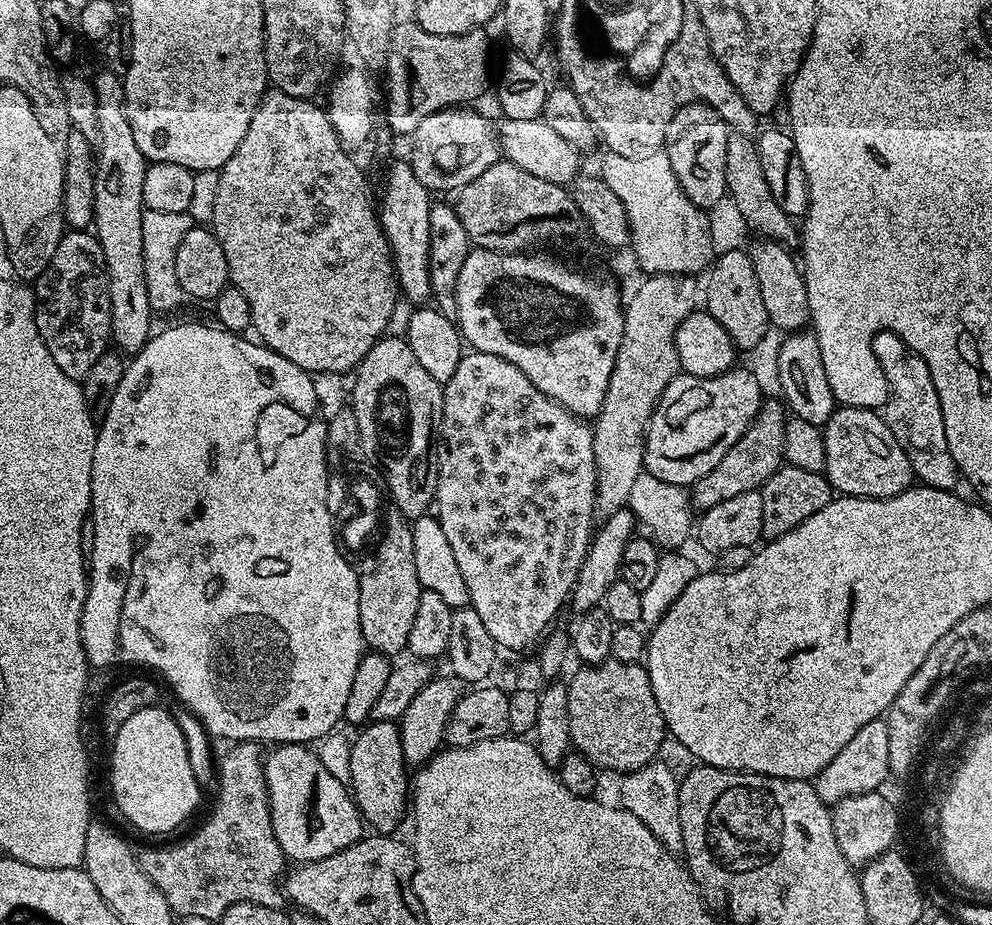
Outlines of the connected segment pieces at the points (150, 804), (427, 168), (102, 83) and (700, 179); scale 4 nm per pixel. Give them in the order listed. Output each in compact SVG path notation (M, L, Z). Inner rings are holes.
M153 706L146 710L138 710L138 714L131 716L128 721L123 724L122 730L118 730L118 734L111 741L112 744L112 796L116 799L116 808L137 828L140 832L172 832L192 811L196 808L196 803L200 800L200 792L202 785L194 778L194 773L190 770L190 763L186 752L186 742L183 740L183 732L179 728L179 723L175 721L171 711L163 712L160 706Z
M456 106L441 108L439 112L422 118L422 122L418 122L418 126L410 134L412 169L418 177L418 182L422 182L422 186L426 186L428 191L433 194L439 194L439 192L455 193L457 190L466 187L470 182L474 182L474 178L478 178L478 174L482 174L482 170L494 166L502 159L497 125L491 124L480 112L464 111L468 110L461 110Z
M100 70L91 81L98 102L100 143L94 156L96 174L96 201L94 210L94 235L102 246L102 258L106 258L110 314L112 315L112 339L127 354L135 354L150 339L148 327L154 313L146 294L146 262L142 258L142 218L145 214L142 202L142 182L146 179L149 161L145 160L138 142L134 142L134 130L126 118L124 105L124 81L110 71Z
M695 103L682 106L678 114L670 122L666 130L666 138L662 142L663 151L668 153L670 166L674 166L674 174L682 186L682 190L699 208L712 210L712 207L726 196L726 142L730 129L727 122L720 117L709 104Z

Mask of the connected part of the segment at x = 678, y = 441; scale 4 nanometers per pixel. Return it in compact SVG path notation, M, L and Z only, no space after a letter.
M729 370L721 376L677 374L673 377L657 402L644 438L644 466L649 474L662 482L690 486L702 478L702 474L710 474L710 470L726 458L726 450L730 450L730 446L734 446L734 442L738 442L738 438L742 438L744 431L755 422L762 403L755 374L736 371Z

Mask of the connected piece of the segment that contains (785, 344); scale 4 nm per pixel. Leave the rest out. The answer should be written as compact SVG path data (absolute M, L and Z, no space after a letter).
M801 330L785 335L783 339L776 352L780 388L784 391L783 403L793 417L823 426L838 405L830 390L830 378L826 378L826 366L822 366L822 350L818 350L818 338L811 330Z

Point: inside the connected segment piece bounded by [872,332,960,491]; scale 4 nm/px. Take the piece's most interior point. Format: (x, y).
(912, 413)

